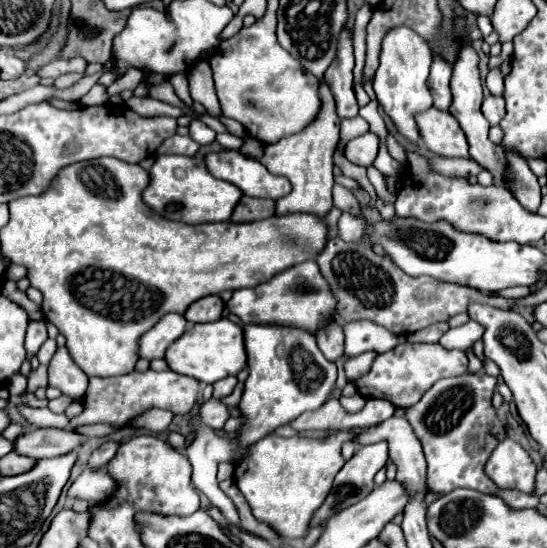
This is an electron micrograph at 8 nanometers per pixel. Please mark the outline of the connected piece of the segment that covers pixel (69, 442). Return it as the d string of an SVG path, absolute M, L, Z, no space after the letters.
M34 429L16 441L16 451L34 459L46 459L76 451L82 443L84 435L72 429Z

